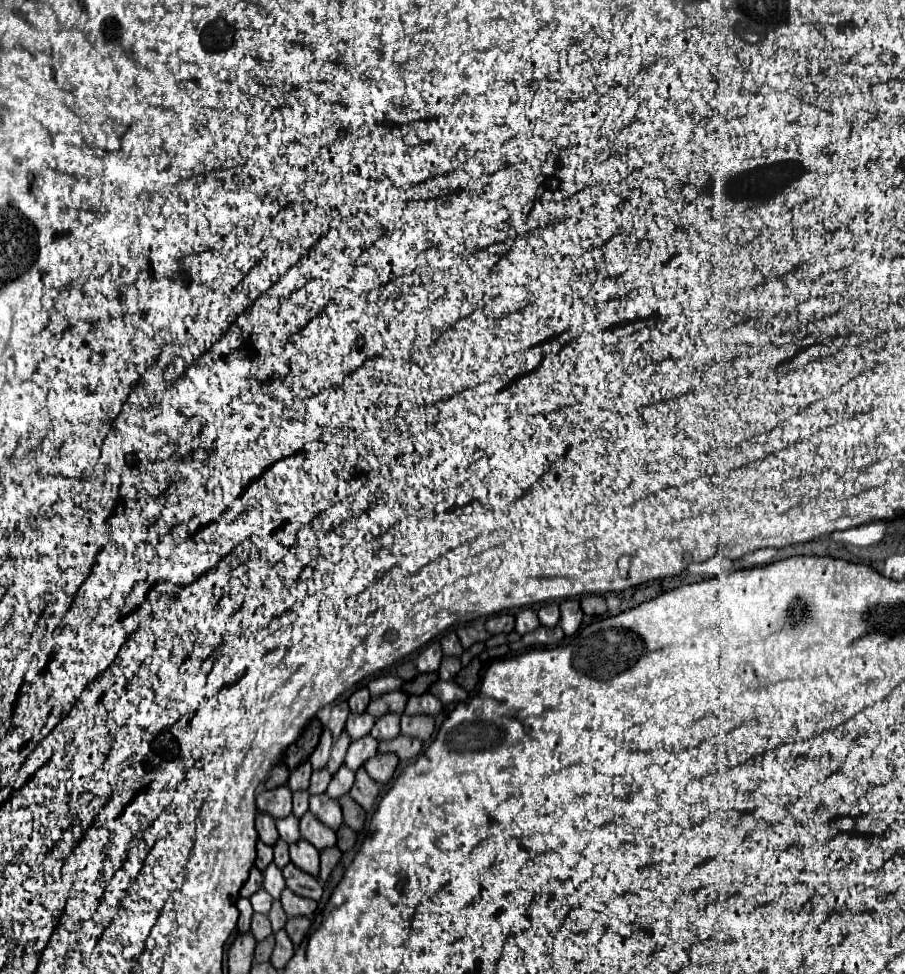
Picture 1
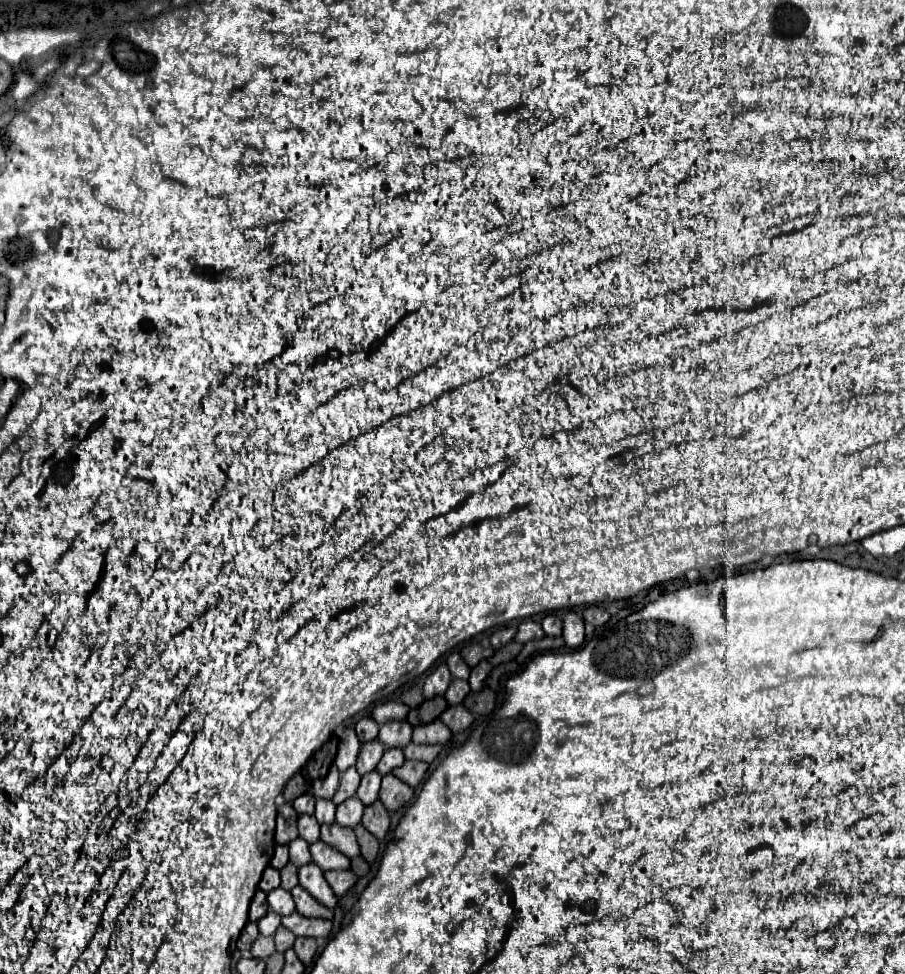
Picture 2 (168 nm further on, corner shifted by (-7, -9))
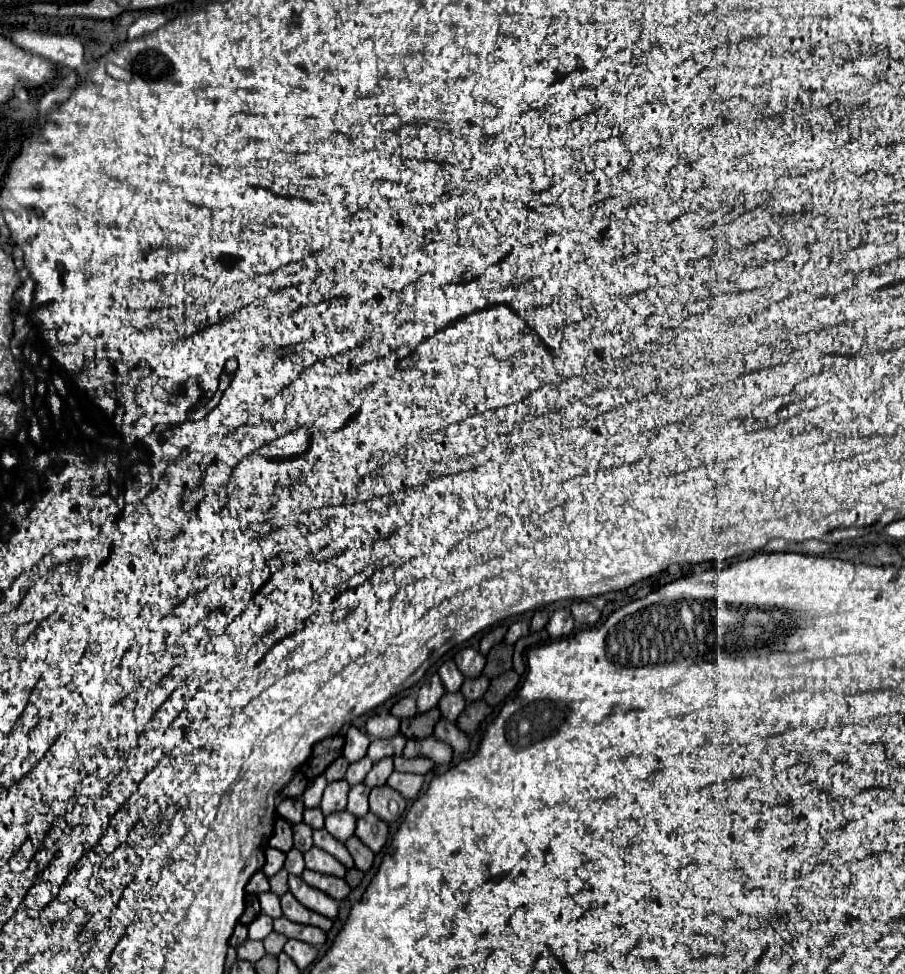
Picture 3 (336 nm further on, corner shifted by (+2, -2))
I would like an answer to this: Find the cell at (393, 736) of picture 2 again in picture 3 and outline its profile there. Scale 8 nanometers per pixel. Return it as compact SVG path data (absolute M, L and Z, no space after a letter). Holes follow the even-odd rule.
M396 735L392 739L374 739L368 747L368 757L378 763L382 761L384 757L396 757L396 755L402 755L402 749L406 745L406 739L404 735Z

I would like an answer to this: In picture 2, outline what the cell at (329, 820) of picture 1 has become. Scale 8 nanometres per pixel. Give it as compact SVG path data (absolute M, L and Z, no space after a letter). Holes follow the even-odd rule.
M337 822L333 824L321 824L321 840L329 846L337 848L339 852L347 854L347 858L359 856L359 844L355 838L355 832L351 828L343 828Z

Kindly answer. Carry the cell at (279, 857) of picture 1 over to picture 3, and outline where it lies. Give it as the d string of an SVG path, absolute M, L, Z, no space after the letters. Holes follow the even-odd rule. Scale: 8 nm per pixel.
M284 869L278 871L274 877L270 877L270 891L276 893L276 895L288 893L288 883L286 883L286 879L288 879L288 873L286 873Z

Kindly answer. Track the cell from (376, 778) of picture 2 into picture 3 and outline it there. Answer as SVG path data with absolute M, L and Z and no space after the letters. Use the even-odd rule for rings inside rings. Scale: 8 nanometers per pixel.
M358 783L358 785L352 787L350 793L348 793L346 811L352 813L356 819L360 819L362 815L368 813L368 793L370 793L370 789L368 789L364 783Z

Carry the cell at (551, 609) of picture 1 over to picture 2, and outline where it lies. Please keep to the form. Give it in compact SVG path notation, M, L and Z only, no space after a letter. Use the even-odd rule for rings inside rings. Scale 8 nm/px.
M547 614L541 624L543 624L543 630L547 636L561 636L561 632L563 632L563 620L557 614Z

